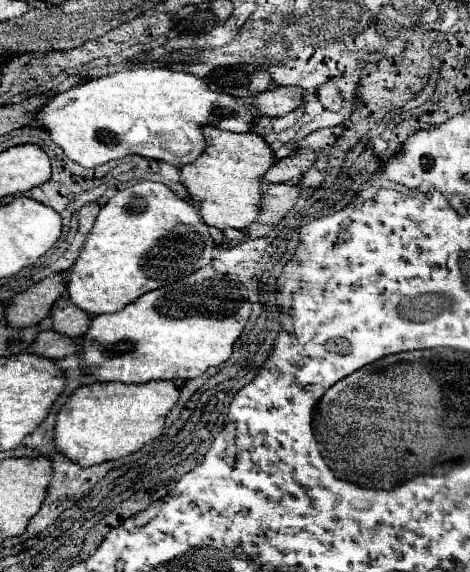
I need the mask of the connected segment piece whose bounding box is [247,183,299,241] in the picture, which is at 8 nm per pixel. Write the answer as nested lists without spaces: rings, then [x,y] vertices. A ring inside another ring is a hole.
[[[279,183],[279,185],[267,185],[263,191],[263,207],[261,215],[255,223],[255,231],[247,233],[247,239],[259,239],[267,235],[279,221],[281,217],[295,205],[299,195],[299,187],[295,183]]]

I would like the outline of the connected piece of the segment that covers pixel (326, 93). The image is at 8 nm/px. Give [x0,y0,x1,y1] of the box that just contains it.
[317,83,341,111]

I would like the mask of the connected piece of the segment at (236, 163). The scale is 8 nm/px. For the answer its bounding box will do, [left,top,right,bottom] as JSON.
[179,127,275,229]

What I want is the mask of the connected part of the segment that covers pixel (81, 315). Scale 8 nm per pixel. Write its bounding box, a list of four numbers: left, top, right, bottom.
[51,297,89,339]

